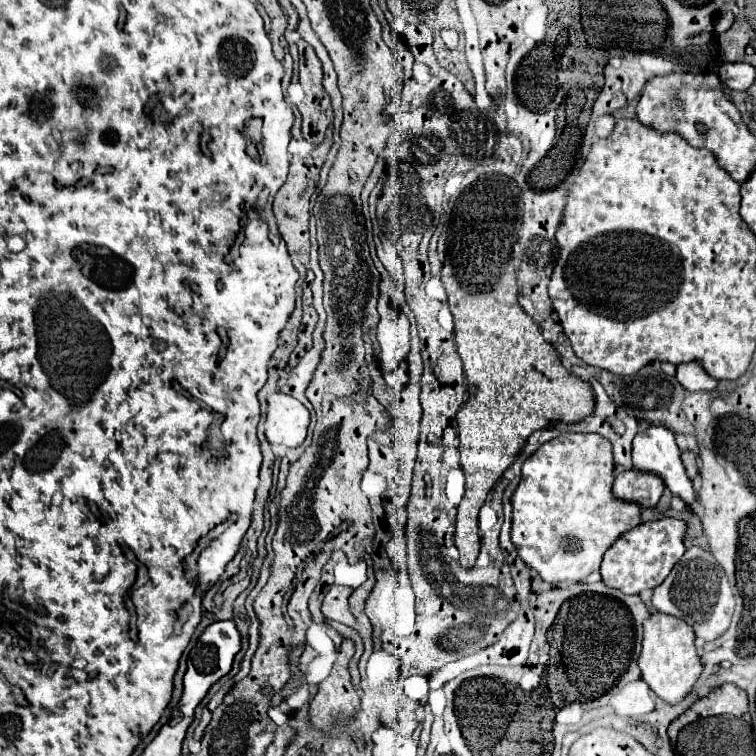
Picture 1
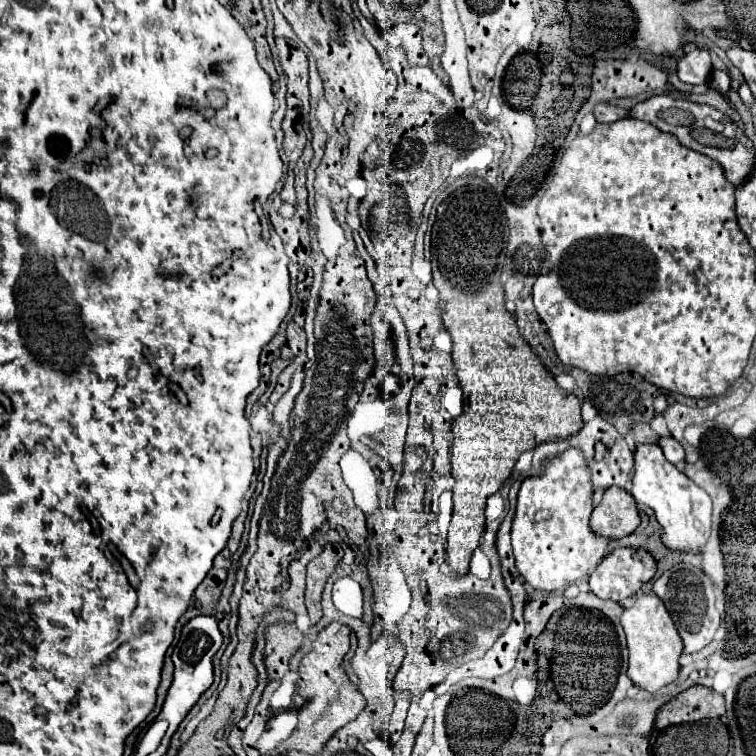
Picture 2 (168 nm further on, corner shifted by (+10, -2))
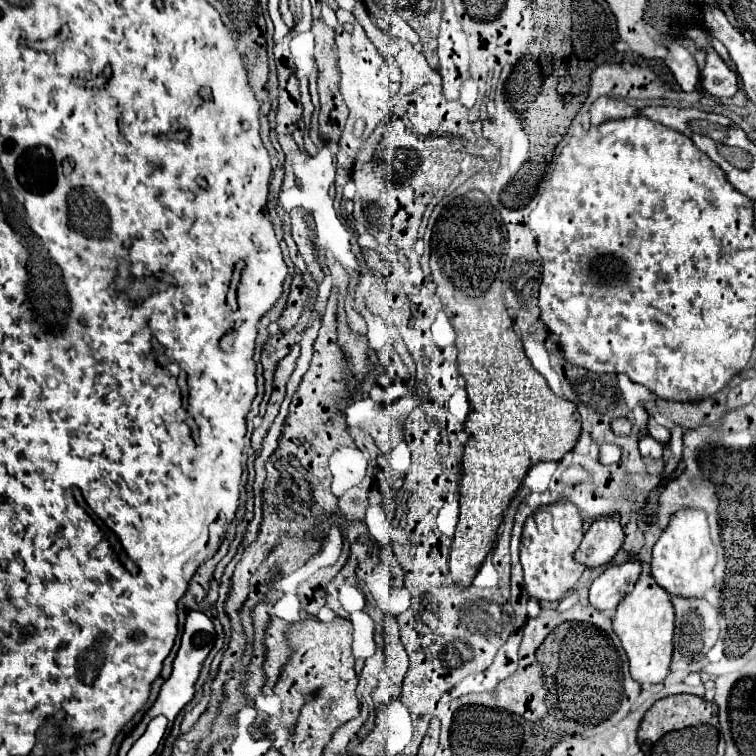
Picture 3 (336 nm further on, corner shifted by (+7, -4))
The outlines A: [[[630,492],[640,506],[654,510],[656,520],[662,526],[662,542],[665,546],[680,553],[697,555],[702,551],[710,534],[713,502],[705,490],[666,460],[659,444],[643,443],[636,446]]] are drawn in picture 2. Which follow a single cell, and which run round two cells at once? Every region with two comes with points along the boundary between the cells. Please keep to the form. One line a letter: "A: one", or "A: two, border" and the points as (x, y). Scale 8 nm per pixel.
A: one

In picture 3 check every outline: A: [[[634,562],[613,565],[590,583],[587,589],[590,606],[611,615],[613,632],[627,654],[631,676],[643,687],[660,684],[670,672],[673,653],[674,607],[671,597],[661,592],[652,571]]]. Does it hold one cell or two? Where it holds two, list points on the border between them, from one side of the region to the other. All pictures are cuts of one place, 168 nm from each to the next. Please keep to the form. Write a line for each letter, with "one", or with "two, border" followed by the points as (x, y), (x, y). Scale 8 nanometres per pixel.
A: two, border (641, 572), (634, 586), (618, 602), (612, 614)

